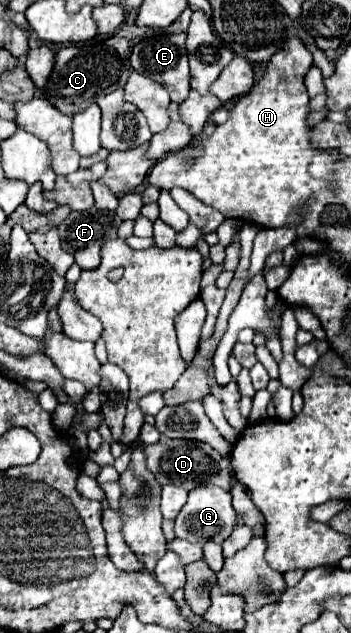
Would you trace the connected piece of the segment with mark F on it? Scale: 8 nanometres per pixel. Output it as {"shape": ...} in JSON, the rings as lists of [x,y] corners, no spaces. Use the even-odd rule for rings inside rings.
{"shape":[[[85,210],[71,212],[63,224],[59,224],[61,246],[73,254],[75,262],[83,270],[93,270],[101,262],[101,246],[105,238],[117,238],[121,218],[109,210]]]}

